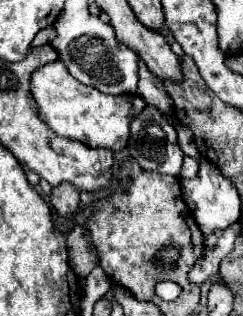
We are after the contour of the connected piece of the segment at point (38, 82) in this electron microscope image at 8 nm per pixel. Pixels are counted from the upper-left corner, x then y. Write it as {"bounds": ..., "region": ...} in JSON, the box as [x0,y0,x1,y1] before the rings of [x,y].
{"bounds":[32,60,146,152],"region":[[[60,60],[38,68],[32,74],[32,94],[40,108],[40,118],[60,136],[78,140],[90,148],[108,148],[120,152],[128,144],[130,122],[146,108],[140,96],[108,96],[96,88],[80,84]]]}

